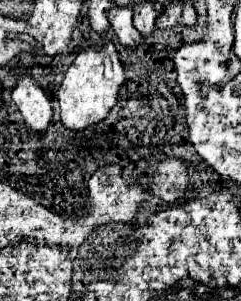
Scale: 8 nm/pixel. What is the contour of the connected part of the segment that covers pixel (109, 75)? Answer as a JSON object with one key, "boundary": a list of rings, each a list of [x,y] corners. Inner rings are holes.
{"boundary":[[[109,42],[103,48],[87,48],[77,54],[75,62],[69,66],[63,84],[59,88],[59,114],[67,130],[81,132],[107,118],[117,102],[119,88],[125,82],[123,64],[115,46]]]}

